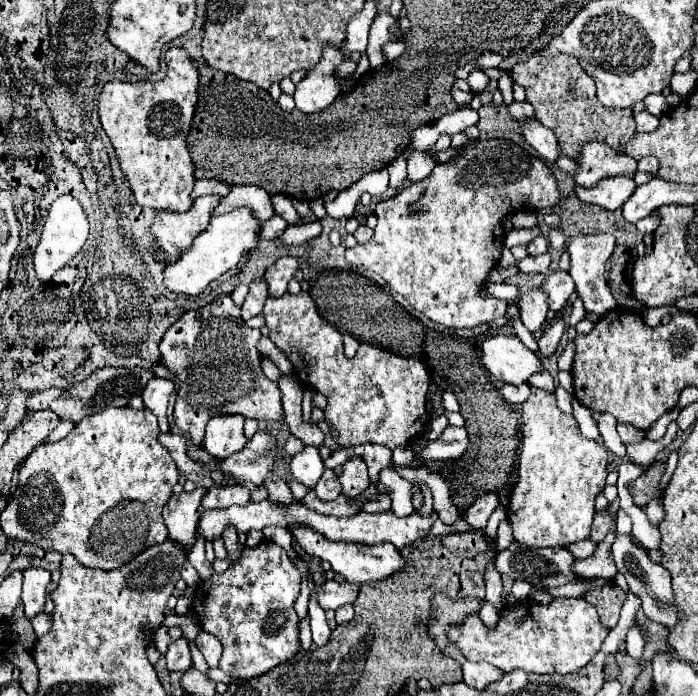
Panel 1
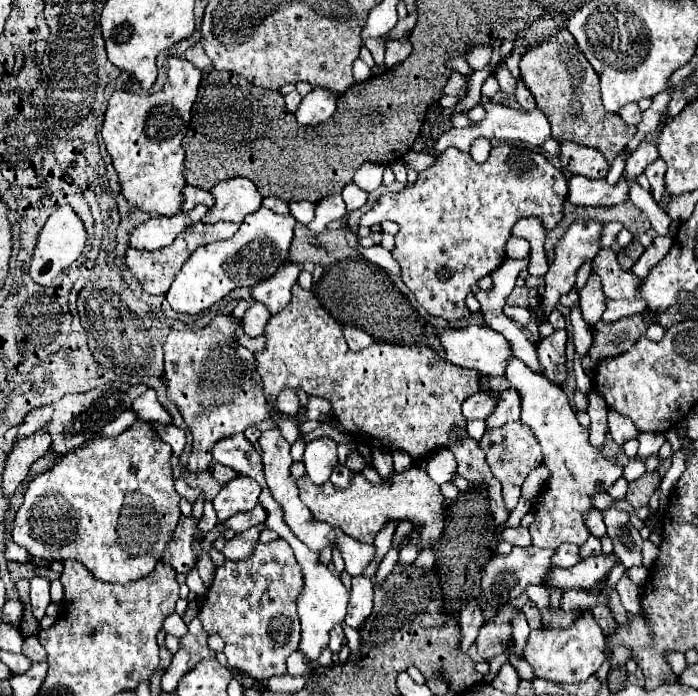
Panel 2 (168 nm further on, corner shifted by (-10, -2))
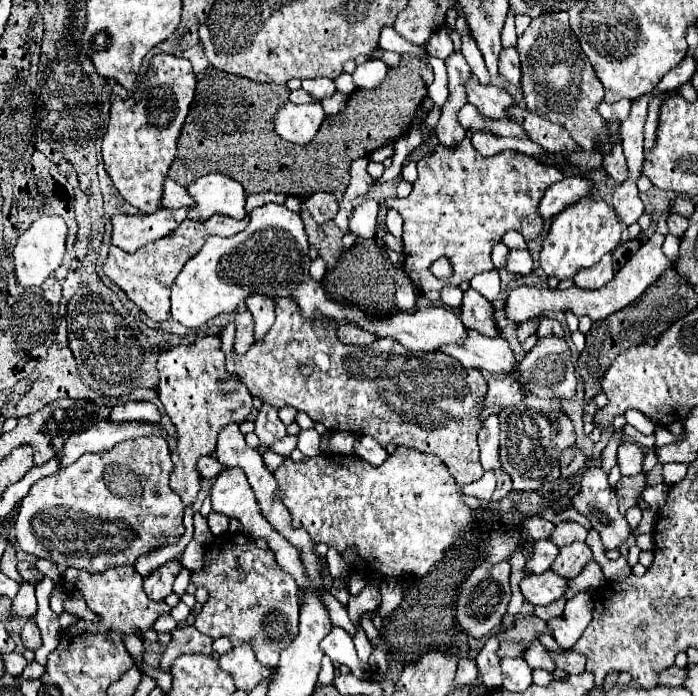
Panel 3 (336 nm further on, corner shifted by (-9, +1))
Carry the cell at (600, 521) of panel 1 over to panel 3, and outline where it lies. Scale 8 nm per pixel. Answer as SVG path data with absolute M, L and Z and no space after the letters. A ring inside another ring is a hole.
M573 542L571 546L563 546L559 550L559 558L555 558L555 562L551 564L549 570L553 570L555 574L571 580L575 578L583 566L593 558L589 546L585 542Z

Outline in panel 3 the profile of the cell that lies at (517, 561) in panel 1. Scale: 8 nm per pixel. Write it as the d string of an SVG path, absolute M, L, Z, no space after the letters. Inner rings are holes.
M499 562L495 564L481 564L477 566L459 586L459 596L455 604L455 620L459 624L459 630L463 630L469 638L483 638L493 634L503 620L503 614L507 612L507 602L511 598L509 590L509 574L511 566L509 562Z

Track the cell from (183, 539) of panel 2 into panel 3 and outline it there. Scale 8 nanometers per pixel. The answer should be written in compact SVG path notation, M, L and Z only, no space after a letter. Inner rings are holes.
M175 560L165 562L161 568L153 570L143 582L143 588L145 588L147 596L155 602L165 600L173 592L173 582L175 582L179 570L181 570L181 564L175 562Z

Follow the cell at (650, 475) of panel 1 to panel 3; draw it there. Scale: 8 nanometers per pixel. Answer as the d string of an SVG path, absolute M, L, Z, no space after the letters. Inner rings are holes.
M637 474L637 476L631 476L631 478L623 476L623 478L617 482L615 494L617 494L617 498L619 498L619 512L621 512L621 514L625 514L627 508L631 508L631 506L637 504L643 488L645 488L645 476L643 476L643 474Z

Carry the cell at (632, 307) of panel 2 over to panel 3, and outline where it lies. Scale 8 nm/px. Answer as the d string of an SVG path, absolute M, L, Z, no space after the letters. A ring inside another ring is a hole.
M653 234L637 252L635 256L621 266L615 272L615 278L611 282L607 282L607 286L599 288L599 290L583 290L577 286L571 286L567 290L551 290L551 288L533 288L533 286L517 286L513 290L509 290L507 300L505 300L505 316L515 322L527 322L533 318L543 316L545 312L573 312L577 318L581 316L589 316L593 320L601 320L607 318L609 314L625 308L627 304L631 304L633 300L637 300L663 272L667 266L671 266L669 258L661 252L661 244L663 244L663 236L661 234Z

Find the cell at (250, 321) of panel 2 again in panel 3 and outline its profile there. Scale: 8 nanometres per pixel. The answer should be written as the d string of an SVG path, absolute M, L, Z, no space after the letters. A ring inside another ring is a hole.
M239 312L235 316L235 344L233 344L233 352L235 354L243 354L251 348L253 344L253 318L251 314Z

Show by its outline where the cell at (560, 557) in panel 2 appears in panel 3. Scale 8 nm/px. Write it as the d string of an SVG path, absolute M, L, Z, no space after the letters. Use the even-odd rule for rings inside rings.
M539 540L535 546L533 546L533 556L525 560L525 568L523 572L525 574L543 574L551 562L555 560L555 556L559 554L559 548L549 542L549 540Z

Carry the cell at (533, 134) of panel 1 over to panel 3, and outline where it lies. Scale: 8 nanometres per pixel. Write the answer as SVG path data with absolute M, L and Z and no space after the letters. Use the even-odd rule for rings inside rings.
M471 76L467 80L467 86L465 86L465 92L467 92L467 100L479 108L479 112L487 118L507 118L505 114L505 108L507 106L513 106L513 98L497 88L497 86L483 86L475 76Z

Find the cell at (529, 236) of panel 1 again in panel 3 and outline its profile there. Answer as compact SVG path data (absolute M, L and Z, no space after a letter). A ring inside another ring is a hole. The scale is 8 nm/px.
M473 288L463 292L463 304L461 304L461 316L459 318L467 328L477 330L479 334L485 334L485 336L491 336L491 338L499 336L495 322L493 322L491 302L485 300Z

